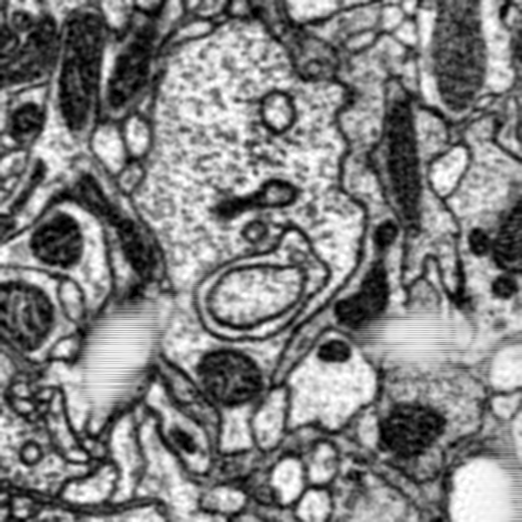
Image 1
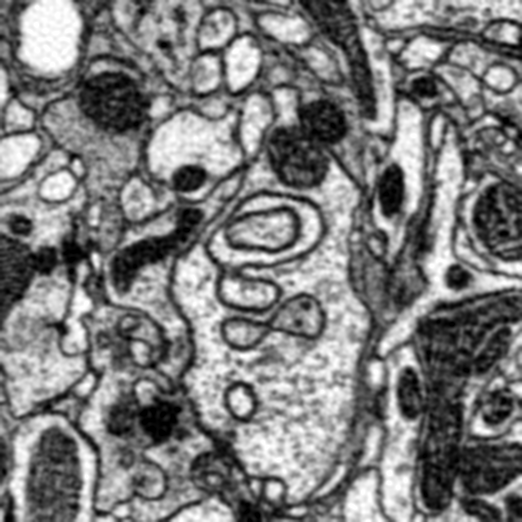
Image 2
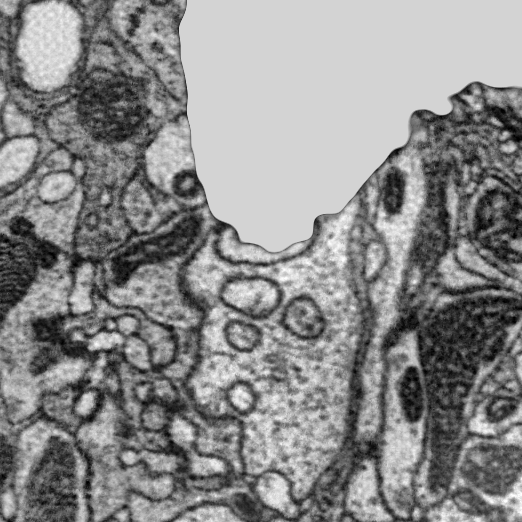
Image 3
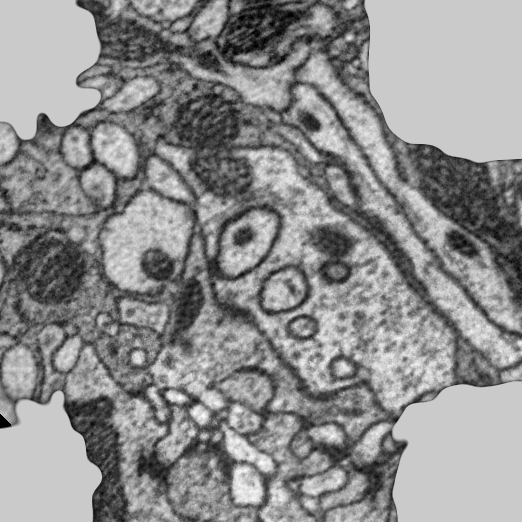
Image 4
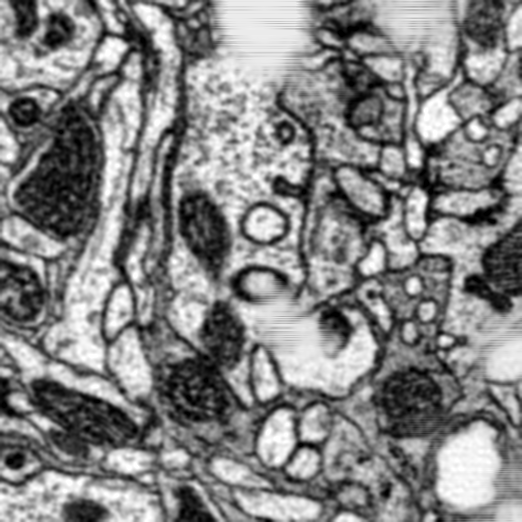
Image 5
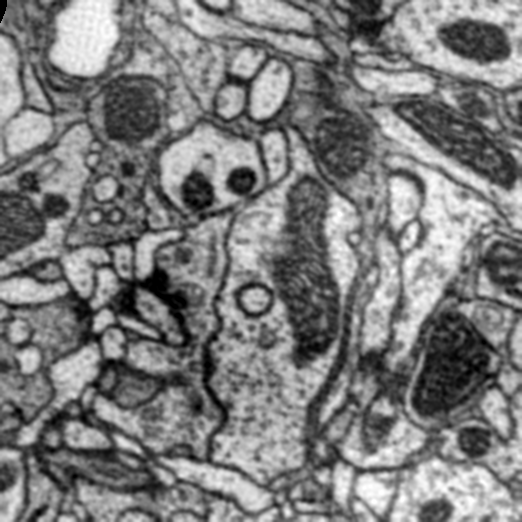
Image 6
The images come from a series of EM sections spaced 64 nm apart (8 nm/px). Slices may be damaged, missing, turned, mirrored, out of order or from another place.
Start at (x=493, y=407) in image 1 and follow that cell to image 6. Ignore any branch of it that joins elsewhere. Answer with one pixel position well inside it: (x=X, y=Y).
(x=35, y=97)

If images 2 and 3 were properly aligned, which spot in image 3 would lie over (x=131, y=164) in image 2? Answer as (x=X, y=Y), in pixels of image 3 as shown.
(x=131, y=164)

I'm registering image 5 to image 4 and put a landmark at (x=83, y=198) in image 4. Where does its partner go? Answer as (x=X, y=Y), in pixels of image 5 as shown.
(x=334, y=436)

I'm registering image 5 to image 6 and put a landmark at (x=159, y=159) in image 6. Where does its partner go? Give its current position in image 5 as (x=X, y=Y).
(x=377, y=347)

